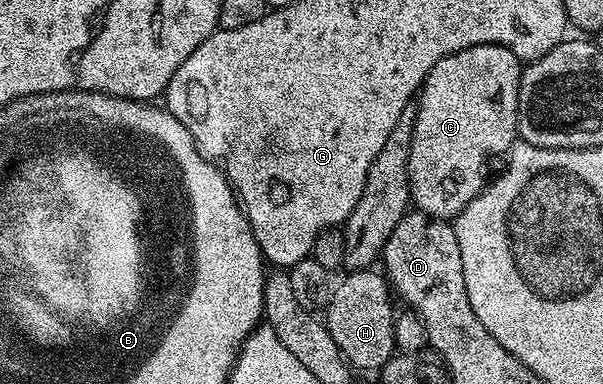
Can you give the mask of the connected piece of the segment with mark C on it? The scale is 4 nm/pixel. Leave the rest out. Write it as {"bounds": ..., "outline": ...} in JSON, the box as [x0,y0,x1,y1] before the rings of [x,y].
{"bounds":[409,45,521,219],"outline":[[[474,45],[468,49],[457,51],[445,59],[441,59],[429,71],[417,94],[417,112],[415,115],[415,126],[413,127],[413,143],[409,147],[409,183],[411,184],[411,199],[414,208],[421,213],[428,213],[430,217],[440,219],[454,219],[460,211],[468,205],[478,193],[483,192],[485,180],[483,176],[487,173],[487,164],[491,161],[491,153],[506,154],[511,146],[516,144],[519,131],[519,79],[521,76],[521,62],[519,58],[500,45]]]}

